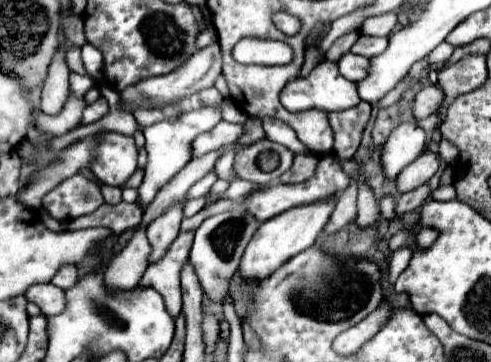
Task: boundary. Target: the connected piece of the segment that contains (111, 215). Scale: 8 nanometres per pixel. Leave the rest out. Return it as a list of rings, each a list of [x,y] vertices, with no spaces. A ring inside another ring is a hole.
[[[120,202],[116,206],[112,204],[102,204],[98,210],[92,214],[80,216],[76,220],[68,222],[68,230],[78,230],[78,228],[88,228],[88,226],[106,226],[110,228],[116,236],[122,234],[128,228],[136,228],[142,222],[142,208],[140,204],[126,204]]]

